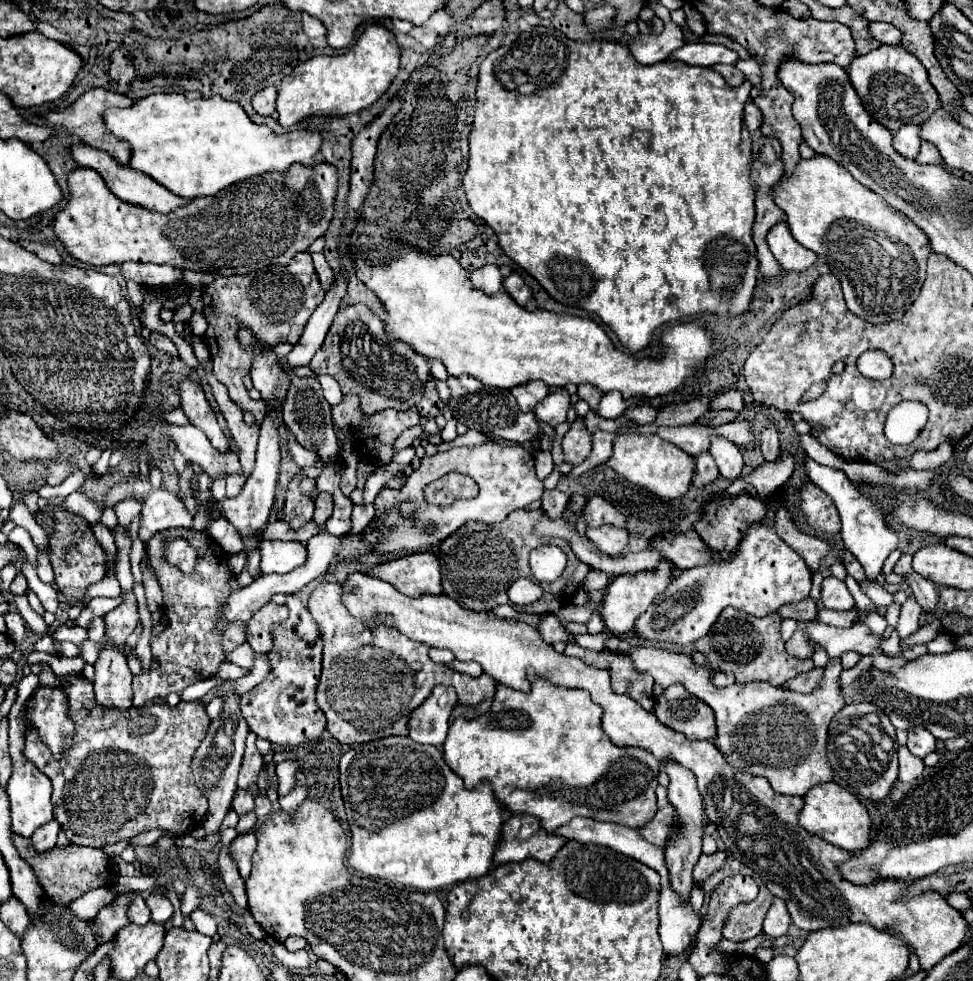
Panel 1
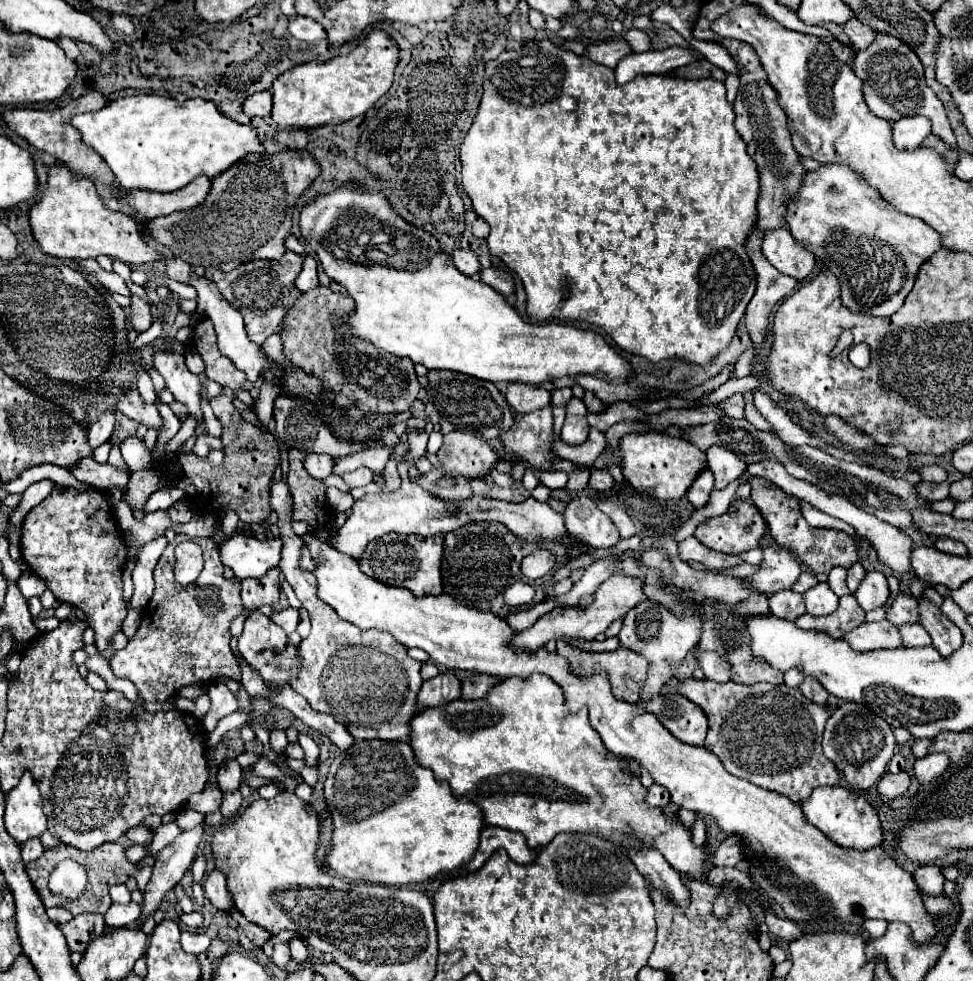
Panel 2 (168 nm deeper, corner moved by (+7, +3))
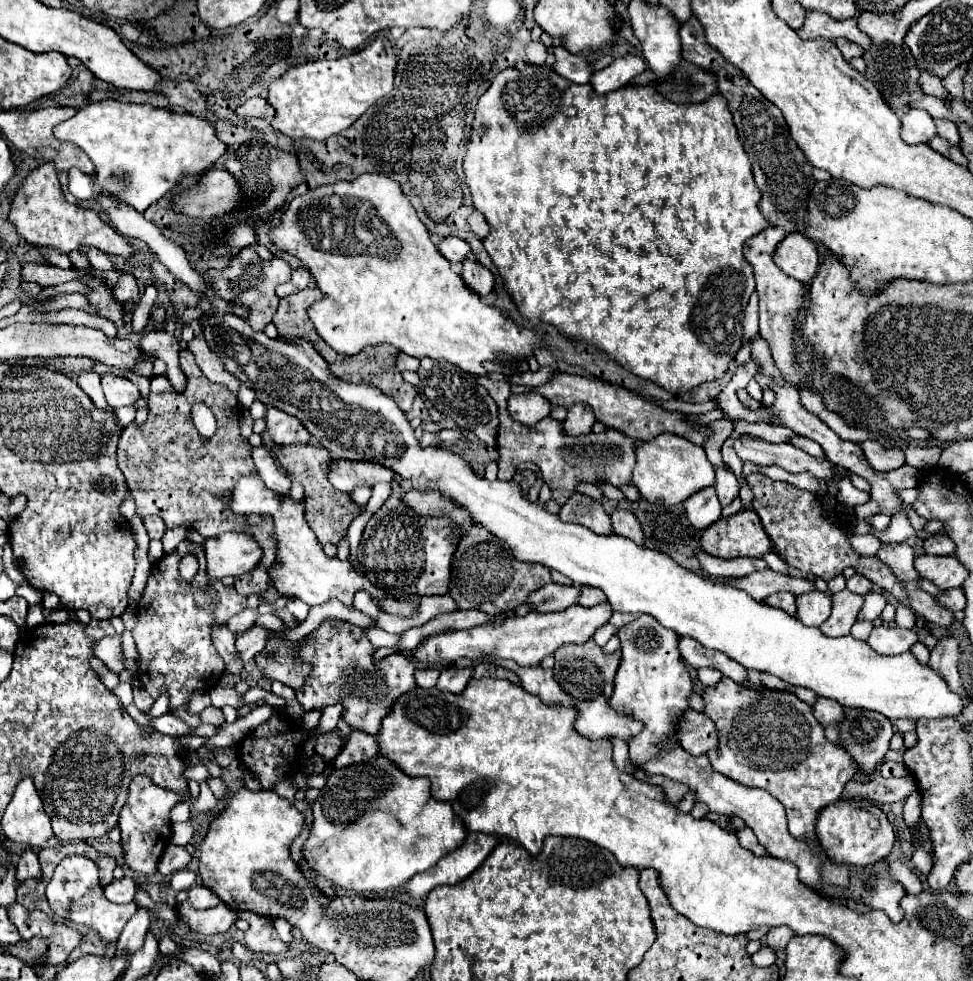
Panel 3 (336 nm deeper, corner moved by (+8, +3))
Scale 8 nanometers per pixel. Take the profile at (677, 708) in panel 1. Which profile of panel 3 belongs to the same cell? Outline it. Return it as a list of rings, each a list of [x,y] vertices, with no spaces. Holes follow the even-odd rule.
[[[688,709],[678,719],[676,737],[690,755],[708,753],[718,745],[718,733],[714,723],[704,713],[698,713],[694,709]]]

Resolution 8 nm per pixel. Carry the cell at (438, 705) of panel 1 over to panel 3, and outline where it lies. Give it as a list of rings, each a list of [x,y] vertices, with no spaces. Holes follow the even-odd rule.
[[[448,667],[440,673],[438,677],[438,683],[436,683],[436,689],[440,691],[450,691],[450,693],[462,693],[472,677],[472,671],[474,667]]]

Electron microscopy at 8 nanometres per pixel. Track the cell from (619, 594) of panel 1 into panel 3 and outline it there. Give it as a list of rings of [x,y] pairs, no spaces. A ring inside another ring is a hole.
[[[608,601],[596,605],[596,607],[582,607],[582,605],[570,605],[562,611],[556,613],[540,613],[532,611],[524,617],[510,615],[502,625],[480,625],[474,629],[464,629],[464,631],[448,631],[448,633],[438,633],[422,641],[414,657],[420,659],[422,663],[454,663],[456,659],[482,659],[482,657],[494,657],[494,659],[512,659],[520,667],[526,665],[538,665],[546,655],[552,655],[558,647],[568,645],[568,643],[584,643],[594,637],[594,633],[608,623],[612,615],[612,607]]]

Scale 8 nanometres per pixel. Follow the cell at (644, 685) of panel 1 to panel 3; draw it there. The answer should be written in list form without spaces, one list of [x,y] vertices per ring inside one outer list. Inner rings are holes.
[[[594,639],[582,643],[582,645],[562,645],[554,653],[556,665],[554,665],[554,677],[562,685],[566,693],[570,693],[576,699],[592,699],[596,693],[602,693],[604,697],[612,695],[614,689],[614,677],[620,665],[620,651],[614,651],[612,655],[604,655],[602,649],[596,645]]]

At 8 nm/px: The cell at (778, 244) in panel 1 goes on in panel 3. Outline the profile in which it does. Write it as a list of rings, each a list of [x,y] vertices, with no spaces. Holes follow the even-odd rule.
[[[790,233],[772,253],[774,263],[790,277],[806,283],[816,275],[818,251],[802,233]]]

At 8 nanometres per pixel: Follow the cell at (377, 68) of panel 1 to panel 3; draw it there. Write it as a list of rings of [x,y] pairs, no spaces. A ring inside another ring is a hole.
[[[382,37],[368,43],[362,51],[334,61],[308,61],[296,65],[268,89],[268,103],[276,109],[272,127],[292,139],[328,139],[348,129],[368,107],[392,91],[396,66],[392,45]]]

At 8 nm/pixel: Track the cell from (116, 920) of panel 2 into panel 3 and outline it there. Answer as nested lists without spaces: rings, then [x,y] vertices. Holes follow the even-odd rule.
[[[66,857],[60,861],[60,865],[56,867],[50,883],[46,885],[46,899],[52,907],[52,911],[62,917],[72,921],[74,925],[86,925],[98,931],[98,935],[106,941],[112,943],[120,937],[126,921],[136,913],[138,905],[126,903],[126,905],[116,905],[110,903],[104,897],[104,891],[98,883],[98,867],[94,865],[94,861],[86,859],[86,857]]]

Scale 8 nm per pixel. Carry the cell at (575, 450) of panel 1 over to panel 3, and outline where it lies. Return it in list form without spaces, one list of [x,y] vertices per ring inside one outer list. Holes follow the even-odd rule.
[[[576,403],[572,407],[568,407],[568,415],[564,421],[564,431],[572,437],[576,435],[586,435],[592,431],[592,425],[596,423],[592,409],[588,409],[588,405],[584,403]]]

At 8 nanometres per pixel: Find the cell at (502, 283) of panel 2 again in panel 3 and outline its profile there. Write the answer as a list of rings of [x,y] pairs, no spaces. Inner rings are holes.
[[[470,259],[462,261],[462,279],[468,283],[468,287],[472,287],[482,297],[494,291],[494,275],[478,261],[470,261]]]

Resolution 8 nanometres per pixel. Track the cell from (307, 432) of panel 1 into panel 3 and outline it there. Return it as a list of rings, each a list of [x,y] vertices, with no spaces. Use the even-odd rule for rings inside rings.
[[[268,407],[266,411],[266,421],[268,421],[268,433],[276,445],[304,445],[310,439],[308,429],[304,427],[298,417],[288,415],[276,407]]]

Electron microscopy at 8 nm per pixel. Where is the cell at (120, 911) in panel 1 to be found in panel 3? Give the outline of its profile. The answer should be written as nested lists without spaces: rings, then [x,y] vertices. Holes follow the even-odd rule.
[[[56,923],[54,933],[50,937],[32,937],[30,941],[18,941],[8,949],[10,955],[28,961],[28,965],[36,965],[36,961],[44,961],[44,965],[62,965],[68,955],[82,943],[84,935],[78,929]]]

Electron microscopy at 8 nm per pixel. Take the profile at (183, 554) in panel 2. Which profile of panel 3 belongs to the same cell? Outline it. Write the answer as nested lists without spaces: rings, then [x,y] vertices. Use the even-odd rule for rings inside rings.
[[[184,553],[184,557],[180,559],[180,577],[184,581],[192,581],[198,573],[198,557],[194,553]]]

